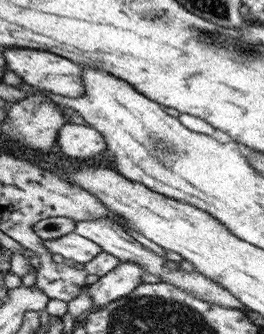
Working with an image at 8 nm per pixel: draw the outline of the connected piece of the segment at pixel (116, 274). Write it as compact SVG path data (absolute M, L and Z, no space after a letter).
M119 262L96 282L87 285L94 309L128 295L141 283L143 273L145 271L139 263Z

